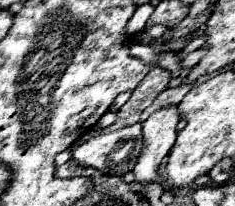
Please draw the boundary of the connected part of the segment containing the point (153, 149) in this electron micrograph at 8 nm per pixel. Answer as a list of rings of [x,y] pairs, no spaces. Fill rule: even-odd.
[[[177,107],[161,109],[143,123],[143,151],[133,167],[133,175],[141,187],[151,185],[153,177],[157,177],[163,157],[175,143],[177,123],[179,123]]]

